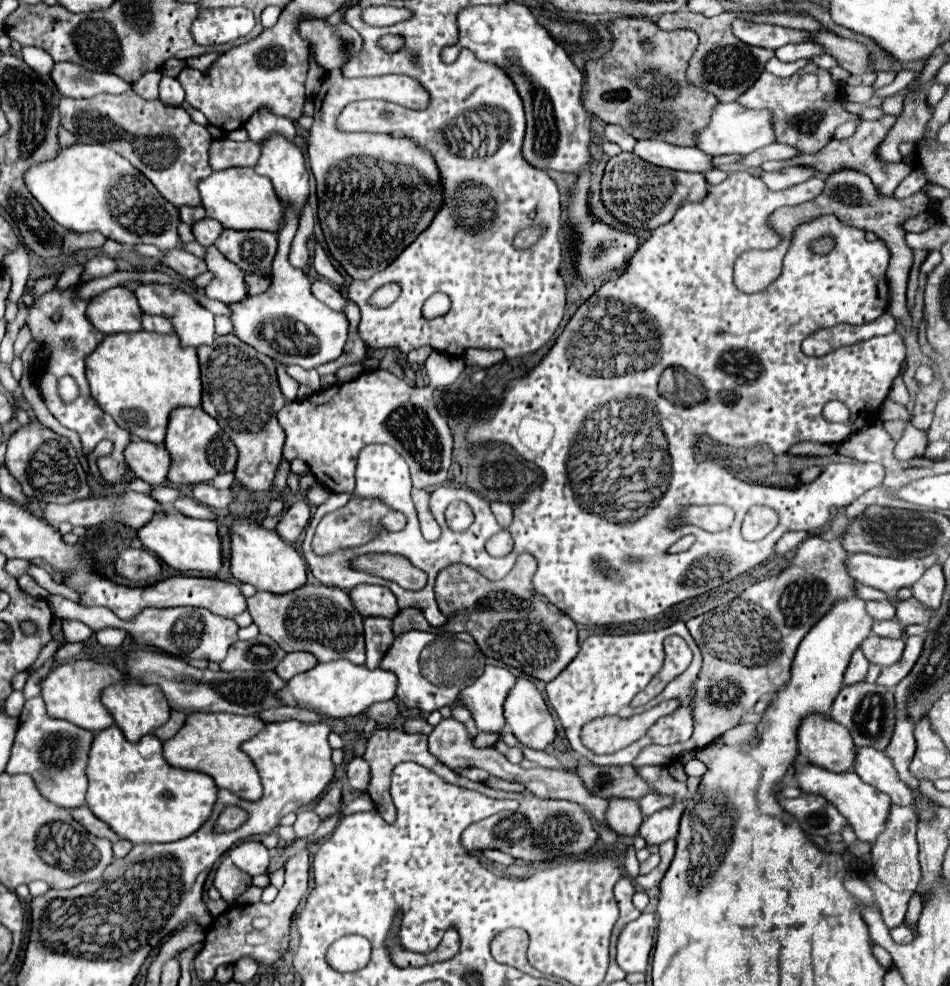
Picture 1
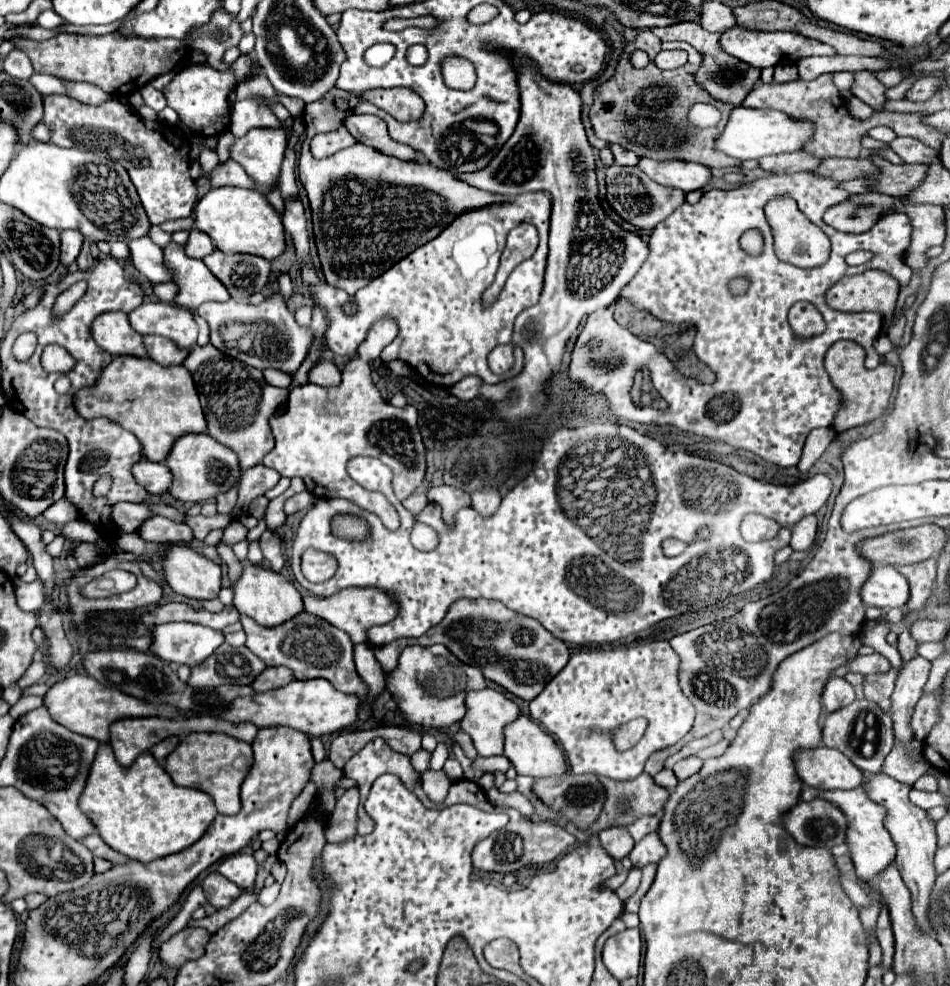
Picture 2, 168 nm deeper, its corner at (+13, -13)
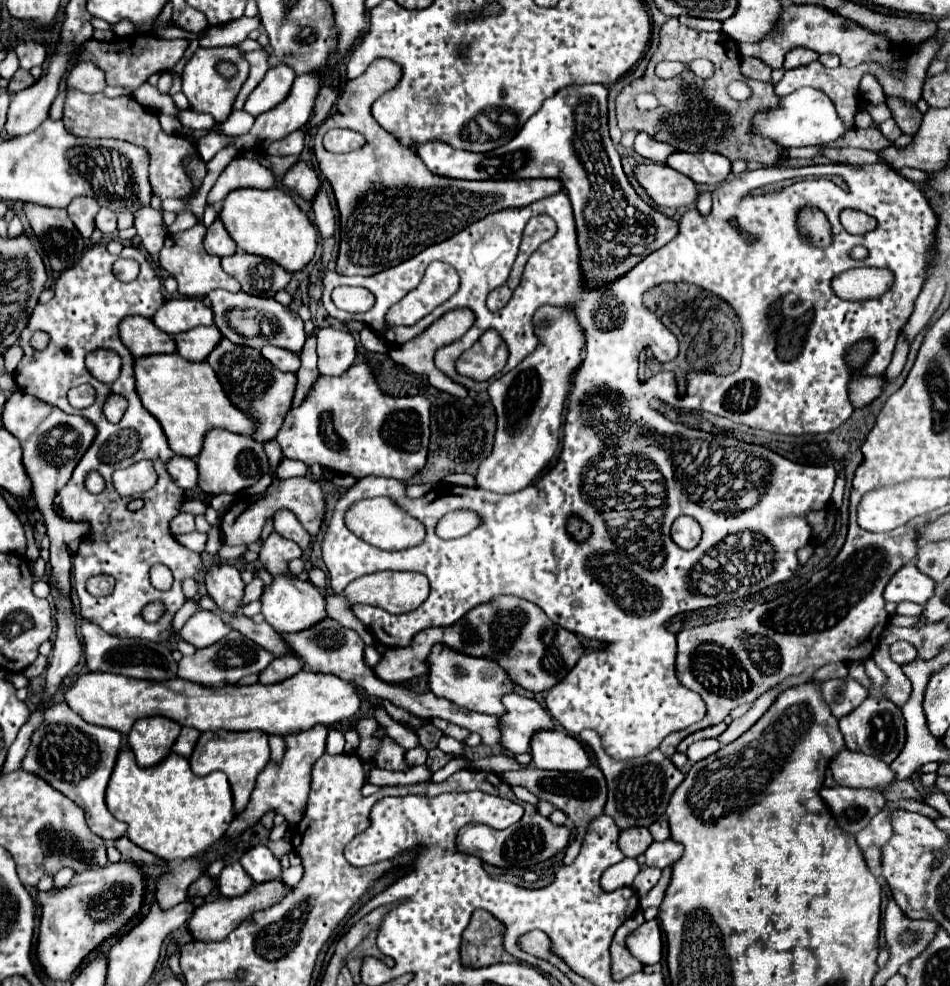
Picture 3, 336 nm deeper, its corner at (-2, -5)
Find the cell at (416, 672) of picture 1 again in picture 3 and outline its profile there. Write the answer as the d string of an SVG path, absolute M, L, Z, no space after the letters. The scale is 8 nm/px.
M434 645L428 655L428 687L436 697L444 697L454 705L460 705L468 711L476 713L490 713L490 715L504 715L504 705L500 697L504 693L514 691L514 685L508 673L492 659L470 657L460 651L450 649L448 645Z

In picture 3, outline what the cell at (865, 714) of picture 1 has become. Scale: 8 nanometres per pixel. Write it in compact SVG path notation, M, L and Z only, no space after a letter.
M868 697L860 707L854 709L854 713L848 713L848 717L840 719L840 731L844 735L844 743L850 751L860 751L872 757L882 759L884 763L892 763L906 743L906 727L904 717L900 713L900 707L892 705L888 699L874 699Z

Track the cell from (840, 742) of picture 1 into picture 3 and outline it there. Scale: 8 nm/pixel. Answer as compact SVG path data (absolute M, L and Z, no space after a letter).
M842 749L830 761L830 771L834 781L844 787L878 789L894 779L894 773L884 761L848 749Z

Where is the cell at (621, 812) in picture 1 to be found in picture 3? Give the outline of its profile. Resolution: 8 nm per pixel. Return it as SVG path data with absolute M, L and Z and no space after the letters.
M628 827L624 831L620 831L620 839L618 839L618 847L626 857L638 857L642 855L648 845L652 843L652 835L646 827Z

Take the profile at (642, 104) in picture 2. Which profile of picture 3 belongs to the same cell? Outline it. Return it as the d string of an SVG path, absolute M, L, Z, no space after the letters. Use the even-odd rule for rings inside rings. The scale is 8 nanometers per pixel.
M668 19L660 29L660 45L652 55L644 75L628 83L616 97L616 115L618 127L622 131L644 131L652 139L672 145L676 151L714 151L730 161L758 161L762 165L774 165L780 159L780 147L764 141L764 137L748 135L748 125L752 113L760 109L768 109L778 105L778 97L772 89L772 83L760 83L752 79L744 79L738 71L740 53L736 41L726 33L698 33L678 23L678 19ZM692 59L710 59L714 61L714 75L710 79L700 79L694 73L680 73L674 79L660 79L654 73L654 61L692 61ZM732 79L744 79L752 89L750 99L734 101L728 95L728 85ZM638 93L652 93L660 101L660 105L652 111L640 111L634 103Z

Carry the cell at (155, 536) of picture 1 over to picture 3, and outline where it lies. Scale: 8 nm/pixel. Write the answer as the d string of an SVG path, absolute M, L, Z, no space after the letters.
M220 563L210 565L204 575L204 585L208 595L216 601L216 605L224 611L236 613L240 607L240 597L244 595L244 581L240 579L240 571L234 565Z

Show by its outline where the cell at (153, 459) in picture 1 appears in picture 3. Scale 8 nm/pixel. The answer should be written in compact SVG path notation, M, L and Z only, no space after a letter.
M174 455L166 463L166 471L168 471L168 475L174 479L174 483L180 489L192 489L192 487L196 487L196 461L194 459Z

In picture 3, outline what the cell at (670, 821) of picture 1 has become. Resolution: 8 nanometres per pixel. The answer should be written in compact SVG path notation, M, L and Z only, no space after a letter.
M674 839L668 841L654 841L648 849L646 849L646 865L648 867L658 867L664 869L668 865L672 865L674 861L678 861L682 857L682 845L676 843Z

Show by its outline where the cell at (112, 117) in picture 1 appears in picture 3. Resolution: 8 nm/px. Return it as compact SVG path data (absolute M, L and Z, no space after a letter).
M66 89L66 103L64 103L64 117L62 117L68 133L78 137L92 137L92 139L122 139L132 145L144 147L150 153L150 185L156 197L160 199L186 199L194 193L192 177L184 165L184 159L196 155L196 145L188 137L178 133L168 135L162 131L158 123L158 115L146 111L136 99L132 97L116 97L110 99L104 93L82 93L78 89Z

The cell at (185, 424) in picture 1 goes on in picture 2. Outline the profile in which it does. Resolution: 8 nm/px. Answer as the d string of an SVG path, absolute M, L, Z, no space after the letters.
M187 433L185 437L179 437L173 443L173 447L165 459L165 465L173 473L173 483L169 487L169 493L179 501L189 501L189 503L207 501L207 499L215 497L217 493L225 493L241 477L237 455L229 447L217 443L213 437L209 437L205 433L201 433L201 435Z

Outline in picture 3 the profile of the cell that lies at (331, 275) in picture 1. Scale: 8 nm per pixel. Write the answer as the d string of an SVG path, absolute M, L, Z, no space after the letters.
M304 161L296 163L296 165L286 173L284 179L282 179L282 183L284 183L286 189L294 191L298 197L302 197L302 199L306 199L306 201L310 201L310 203L314 201L314 197L316 197L316 193L318 193L318 189L320 189L320 181L318 181L316 173L314 173Z

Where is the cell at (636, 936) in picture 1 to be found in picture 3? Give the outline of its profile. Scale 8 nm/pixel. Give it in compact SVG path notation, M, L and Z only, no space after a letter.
M656 919L642 923L626 937L628 951L642 965L656 965L662 959L662 933Z

